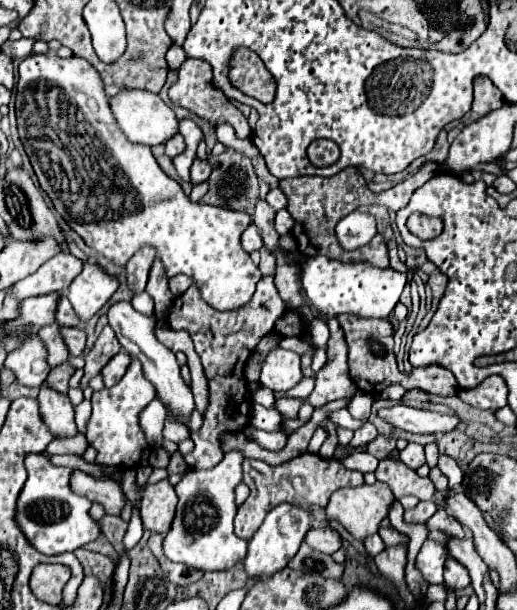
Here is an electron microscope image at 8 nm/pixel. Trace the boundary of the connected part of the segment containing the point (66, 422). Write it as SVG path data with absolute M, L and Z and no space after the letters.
M40 387L38 407L42 423L56 439L68 439L78 433L74 423L74 409L68 395L60 395L48 387Z

